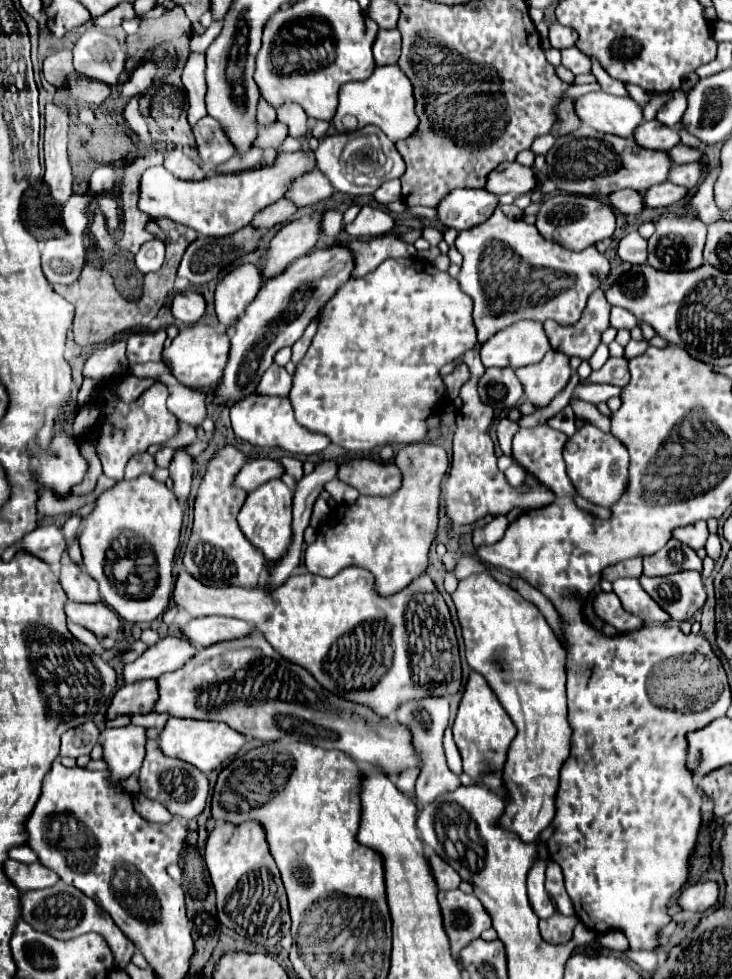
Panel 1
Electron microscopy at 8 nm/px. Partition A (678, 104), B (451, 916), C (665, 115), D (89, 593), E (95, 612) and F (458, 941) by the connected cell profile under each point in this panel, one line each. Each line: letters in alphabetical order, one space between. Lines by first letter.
A C
B F
D
E

